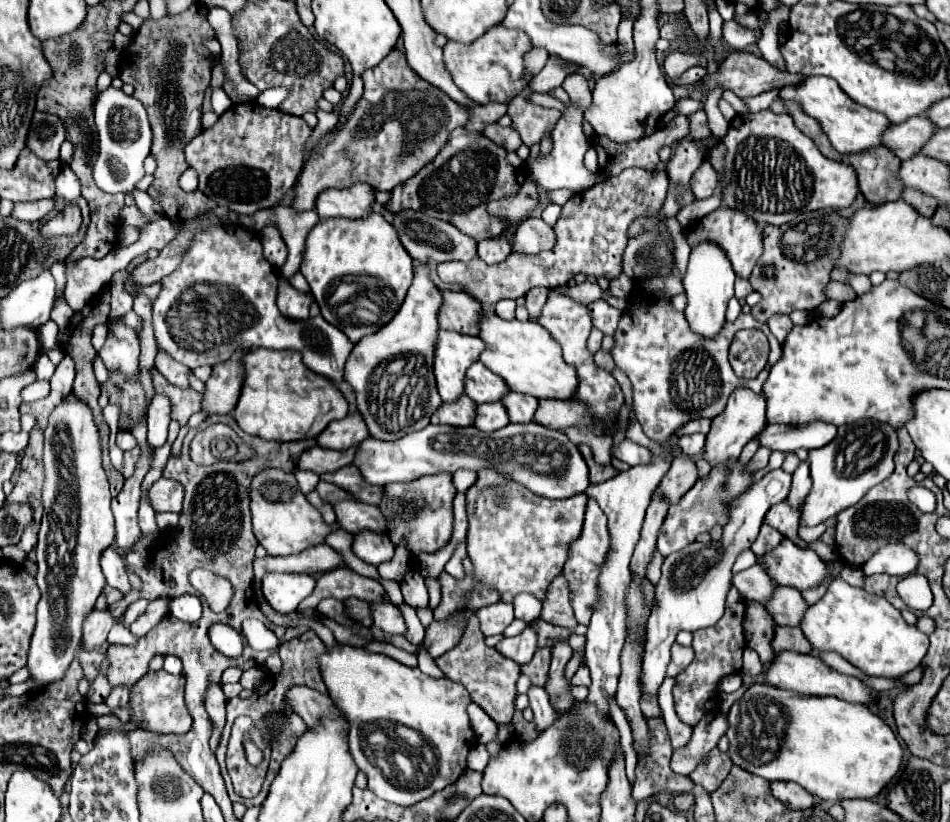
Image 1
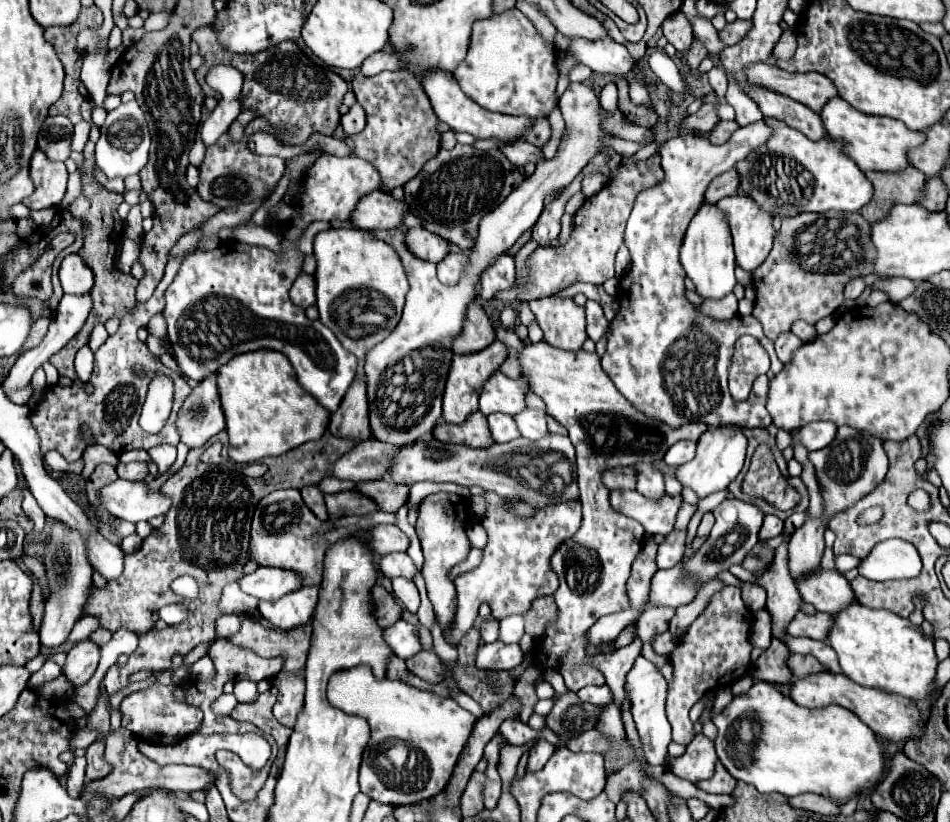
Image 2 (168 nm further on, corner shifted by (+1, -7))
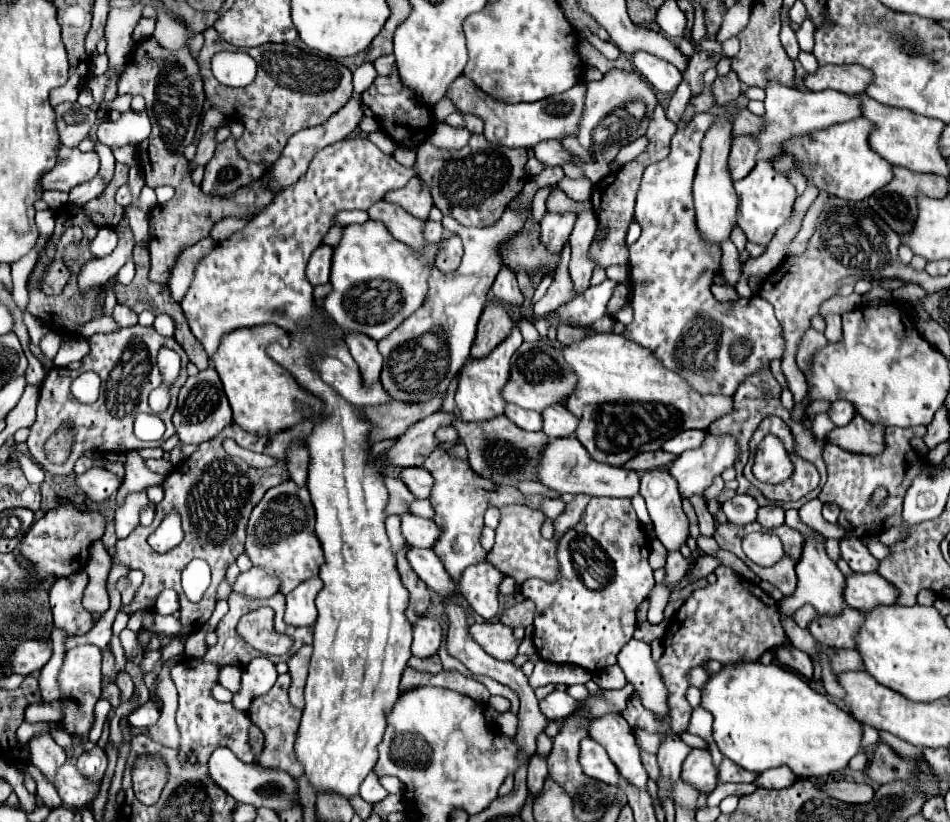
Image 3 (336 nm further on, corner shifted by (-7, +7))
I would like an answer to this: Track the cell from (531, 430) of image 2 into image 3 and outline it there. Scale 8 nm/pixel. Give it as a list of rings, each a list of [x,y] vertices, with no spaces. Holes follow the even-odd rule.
[[[551,405],[551,409],[545,409],[543,413],[543,433],[551,439],[575,435],[577,425],[579,419],[563,405]]]

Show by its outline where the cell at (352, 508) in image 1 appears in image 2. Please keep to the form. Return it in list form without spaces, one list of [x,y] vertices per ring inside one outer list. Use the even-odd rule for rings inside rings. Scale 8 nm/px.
[[[375,525],[371,529],[371,539],[369,545],[375,553],[379,555],[387,555],[393,551],[407,551],[409,547],[409,539],[407,535],[395,527],[395,525]]]

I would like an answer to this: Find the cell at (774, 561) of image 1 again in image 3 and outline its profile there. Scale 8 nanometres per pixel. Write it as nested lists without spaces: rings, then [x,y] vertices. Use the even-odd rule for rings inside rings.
[[[855,573],[847,577],[845,587],[845,603],[859,611],[873,611],[879,605],[893,605],[897,603],[897,589],[889,585],[879,573]]]

